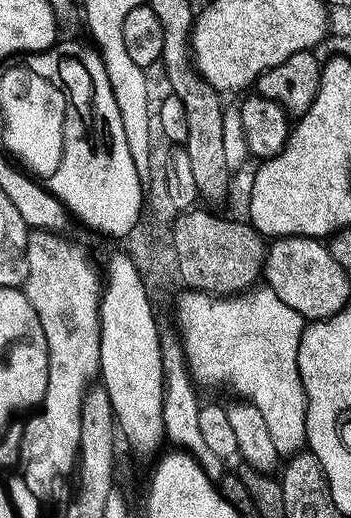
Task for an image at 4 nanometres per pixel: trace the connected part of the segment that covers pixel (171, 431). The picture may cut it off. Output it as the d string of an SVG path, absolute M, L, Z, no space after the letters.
M162 334L161 352L163 353L163 373L165 374L165 388L163 389L165 438L176 450L187 451L192 457L199 457L198 465L202 469L207 469L207 473L211 473L211 480L220 480L222 475L219 474L219 469L227 469L227 463L226 460L215 457L215 453L211 453L211 448L201 436L199 409L203 403L202 400L197 400L198 388L195 386L194 376L189 373L189 362L185 360L185 349L181 346L180 338L176 334Z

